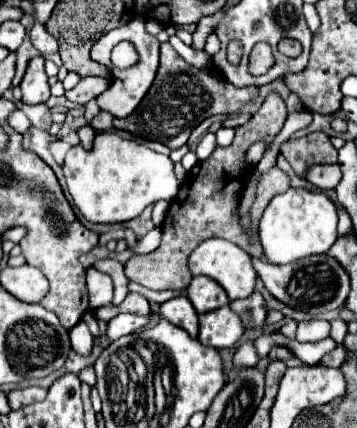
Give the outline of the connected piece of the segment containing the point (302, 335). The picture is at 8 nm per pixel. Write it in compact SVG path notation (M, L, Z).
M311 319L311 321L301 321L297 327L297 341L321 341L329 337L329 321L321 319Z

